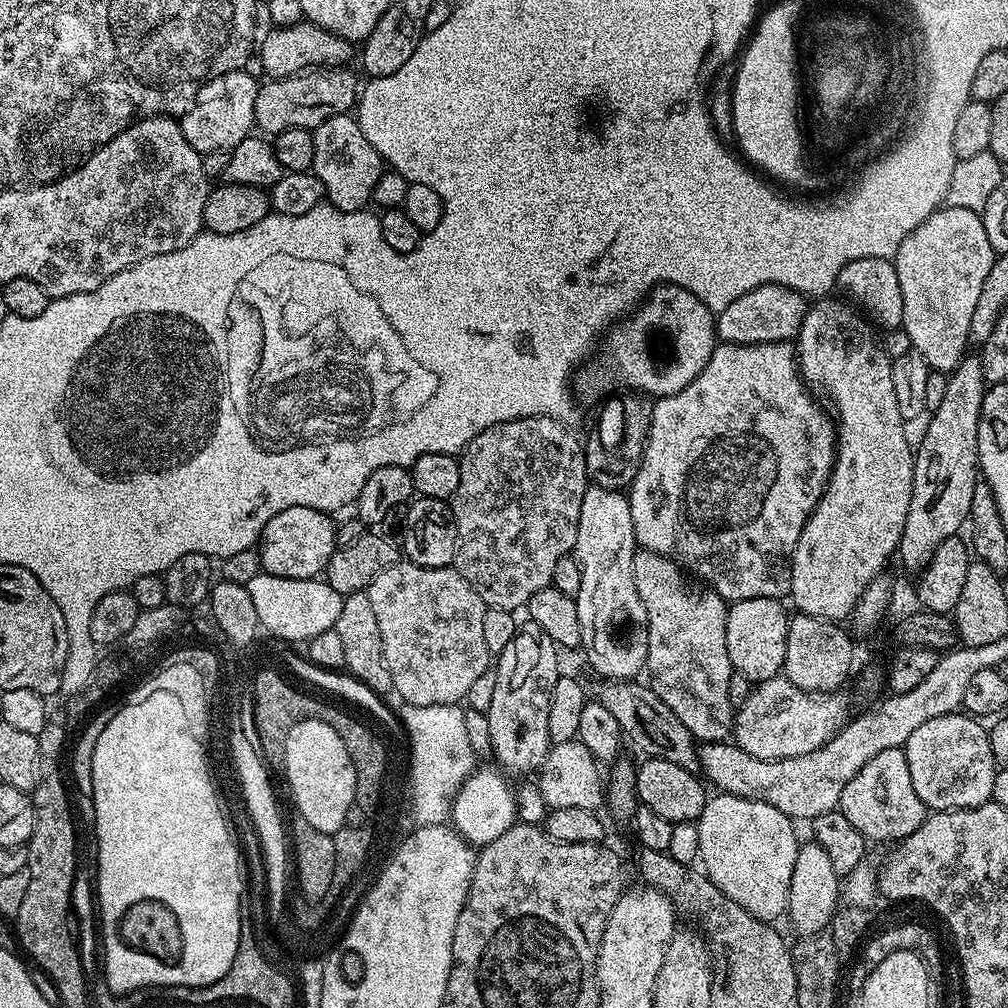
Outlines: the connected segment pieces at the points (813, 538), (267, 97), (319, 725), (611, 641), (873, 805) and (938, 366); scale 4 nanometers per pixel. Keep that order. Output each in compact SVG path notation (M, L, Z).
M820 298L809 307L808 313L804 315L804 321L800 327L800 332L794 341L796 358L800 369L801 377L805 384L813 389L821 388L828 395L828 400L832 403L831 411L834 413L834 423L836 425L836 461L832 467L832 473L828 479L828 485L824 488L822 498L818 506L810 514L802 534L798 538L798 546L792 555L792 590L790 600L796 603L797 613L822 618L823 620L835 620L844 622L851 617L852 611L859 602L863 591L876 576L881 575L884 563L888 559L897 555L902 538L902 530L906 526L906 510L910 510L910 494L912 493L912 479L914 478L914 448L908 445L908 432L906 421L902 418L902 410L898 410L898 398L894 398L894 374L892 373L893 360L884 353L884 346L879 335L872 333L873 325L851 303L840 300L828 300L832 298Z
M348 66L313 68L297 76L269 79L261 83L258 98L254 102L256 128L264 134L275 134L291 128L315 130L322 122L326 122L326 118L349 115L358 104L358 84L356 88L356 76L352 70Z
M304 720L290 730L286 737L286 754L283 775L288 776L288 788L292 791L291 803L314 830L322 830L325 836L335 837L349 823L348 811L352 812L355 802L356 771L354 762L346 750L346 742L330 726L321 720Z
M590 486L582 498L582 514L578 514L578 538L574 555L582 570L582 586L575 602L578 606L578 623L582 629L582 642L590 666L597 677L604 680L635 681L645 671L648 662L648 619L646 606L634 586L634 558L638 551L634 518L630 502L623 491Z
M903 748L882 750L875 758L870 758L850 782L846 782L846 790L842 790L840 807L842 814L853 824L854 830L863 834L865 841L905 840L918 826L922 826L926 809L922 798L914 794L914 782L910 782L910 766L906 762Z
M947 205L899 244L892 261L902 293L901 327L910 336L913 351L922 354L931 371L947 374L963 360L970 319L995 257L983 217L968 208Z

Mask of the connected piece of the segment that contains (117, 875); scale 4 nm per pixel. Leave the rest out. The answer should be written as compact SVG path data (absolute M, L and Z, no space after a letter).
M171 696L169 698L153 698L153 700L140 706L138 712L130 710L122 710L121 712L112 713L112 720L106 722L106 730L102 730L102 735L98 738L98 746L94 746L94 758L92 759L92 783L90 791L92 791L92 804L96 807L96 826L94 826L95 841L99 852L99 873L96 877L96 894L98 897L98 924L102 929L102 975L107 980L109 989L114 994L127 994L129 992L138 992L141 990L161 989L167 986L170 982L176 980L184 980L186 982L202 982L204 980L212 980L212 972L220 972L220 964L224 964L226 956L228 956L228 946L234 946L234 932L228 932L228 922L236 920L236 902L238 894L245 891L246 884L242 879L239 884L236 884L242 878L242 870L236 864L236 861L242 857L241 849L232 841L232 836L228 833L228 824L224 821L224 812L220 809L220 800L216 797L216 788L212 785L212 772L208 769L208 756L205 745L200 743L199 735L190 733L188 724L185 723L183 712L181 712L181 701L179 697Z

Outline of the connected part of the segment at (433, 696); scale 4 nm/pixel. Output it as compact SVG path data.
M397 562L390 565L386 570L382 570L382 574L378 574L378 578L374 578L374 582L370 582L366 591L370 598L370 606L374 610L378 622L378 634L382 634L382 654L386 658L386 666L390 670L392 692L395 695L400 695L404 704L413 704L414 706L446 706L447 704L460 704L467 701L471 684L490 668L490 653L486 650L486 641L482 634L482 614L486 605L482 602L482 598L478 598L474 586L470 586L470 582L466 582L466 578L462 578L462 574L452 566L423 568L417 564Z

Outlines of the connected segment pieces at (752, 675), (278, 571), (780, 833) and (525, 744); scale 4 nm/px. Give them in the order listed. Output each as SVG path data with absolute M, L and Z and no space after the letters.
M746 598L737 600L729 607L726 618L726 650L733 669L753 682L769 680L781 675L786 658L786 634L788 633L789 613L784 613L783 603L770 598Z
M290 506L282 514L274 514L262 530L258 541L260 566L267 575L295 580L317 579L327 569L330 558L338 547L337 521L329 513L310 506Z
M720 792L709 795L704 803L700 819L695 821L698 830L699 863L708 879L730 898L730 902L738 902L742 910L754 914L754 918L776 922L788 910L790 898L790 874L794 874L794 858L798 858L801 841L796 840L797 825L782 810L774 810L761 800L751 800L742 796L733 796L731 792Z
M531 622L519 625L506 650L498 653L494 664L494 702L490 702L488 725L492 739L492 752L504 768L512 772L532 772L543 768L544 759L552 747L550 734L550 702L554 686L560 677L556 651L558 646L542 630Z

